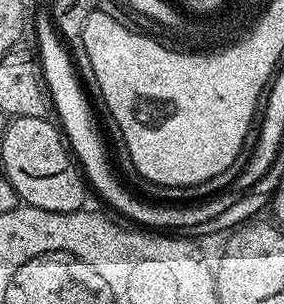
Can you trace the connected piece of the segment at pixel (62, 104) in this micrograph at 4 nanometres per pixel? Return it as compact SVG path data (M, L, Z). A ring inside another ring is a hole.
M39 21L33 24L33 32L36 33L36 53L40 58L40 66L46 77L47 89L51 93L51 101L55 116L58 115L59 126L67 139L69 148L76 158L79 168L87 184L96 189L97 193L120 214L132 219L133 224L153 229L156 231L184 231L180 229L192 229L218 220L228 211L232 210L239 201L241 194L226 189L200 205L188 205L186 207L166 207L164 205L152 205L134 197L116 177L108 159L108 151L102 139L100 129L88 121L88 109L84 109L84 97L80 97L80 89L76 89L76 81L72 81L72 71L68 69L68 61L64 61L64 53L60 53L60 47L52 36L52 30L48 28L48 21Z

